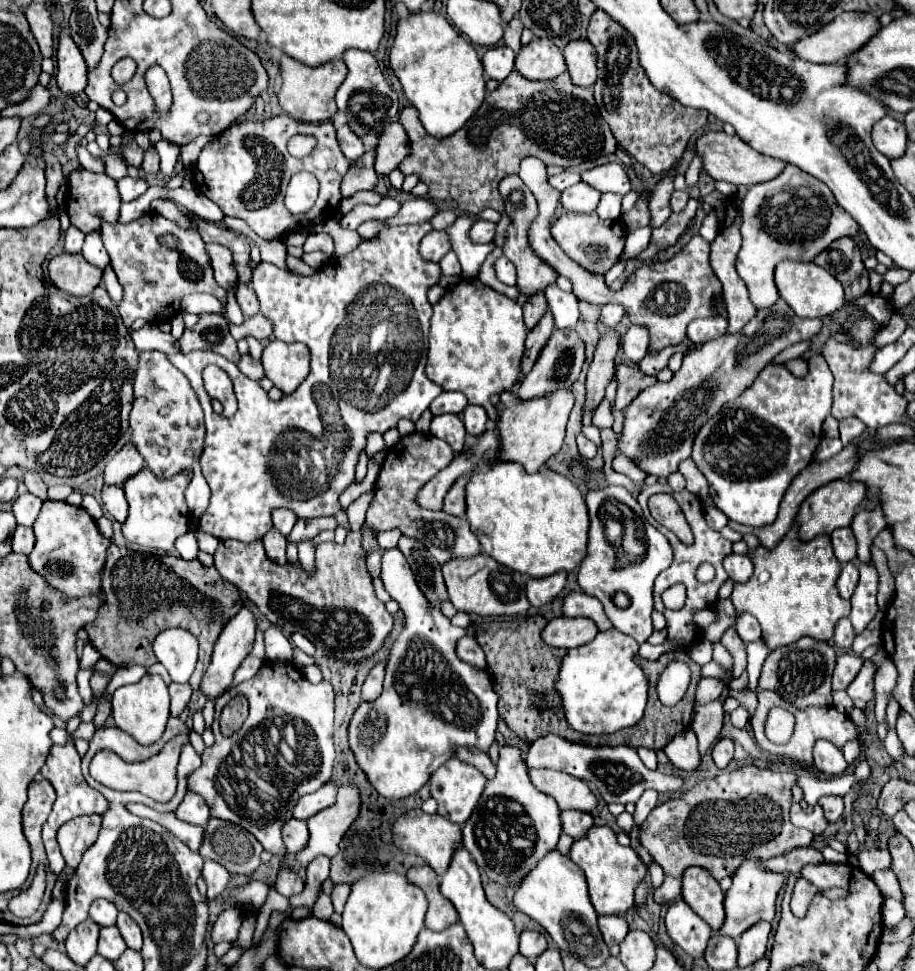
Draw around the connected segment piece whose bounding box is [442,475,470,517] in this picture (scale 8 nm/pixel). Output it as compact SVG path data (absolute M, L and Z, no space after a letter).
M468 475L456 479L456 483L452 485L452 489L446 493L446 497L444 497L444 507L442 507L444 513L452 513L452 515L456 515L456 517L464 517L464 513L466 513L464 485L466 485L468 479L470 479Z

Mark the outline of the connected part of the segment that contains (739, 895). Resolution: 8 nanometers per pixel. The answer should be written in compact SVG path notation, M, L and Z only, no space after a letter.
M744 861L740 869L732 875L732 887L726 891L724 909L726 909L726 921L718 933L738 939L750 925L758 921L772 921L776 913L776 897L786 881L786 875L772 873L770 869L764 869L760 861Z

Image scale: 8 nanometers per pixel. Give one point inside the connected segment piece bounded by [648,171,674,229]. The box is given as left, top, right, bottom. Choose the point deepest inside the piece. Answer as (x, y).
(659, 209)

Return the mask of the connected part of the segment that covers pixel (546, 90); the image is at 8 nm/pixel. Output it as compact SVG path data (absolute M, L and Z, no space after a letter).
M512 71L480 105L480 109L466 121L462 129L448 135L446 139L432 137L424 131L422 121L418 119L418 111L414 107L404 107L400 111L398 121L408 133L410 139L410 155L398 165L402 173L414 173L420 181L424 181L430 189L430 199L434 201L456 201L462 213L474 215L486 207L504 211L504 201L498 193L498 183L506 177L516 173L520 161L528 155L542 159L546 165L560 165L570 169L584 161L590 161L600 155L610 155L616 151L616 139L608 127L608 123L600 117L598 107L592 97L592 89L576 87L570 81L568 71L550 81L530 81L520 73Z

